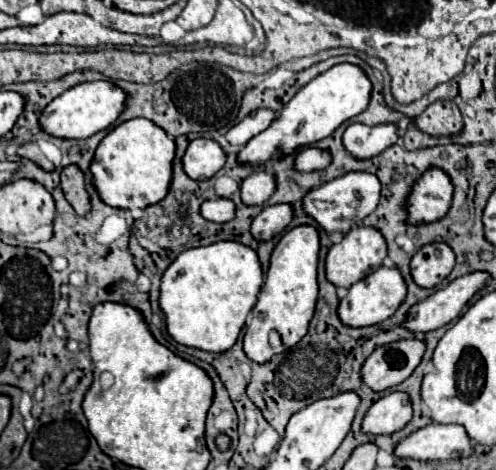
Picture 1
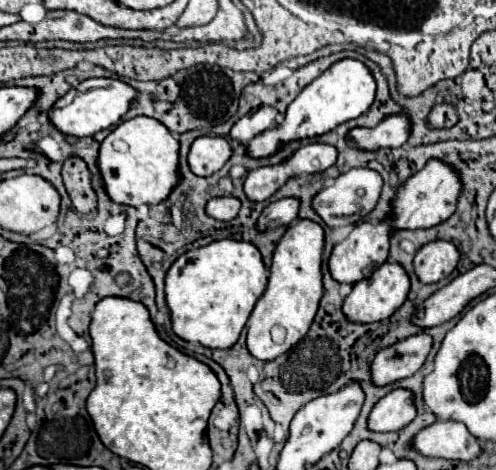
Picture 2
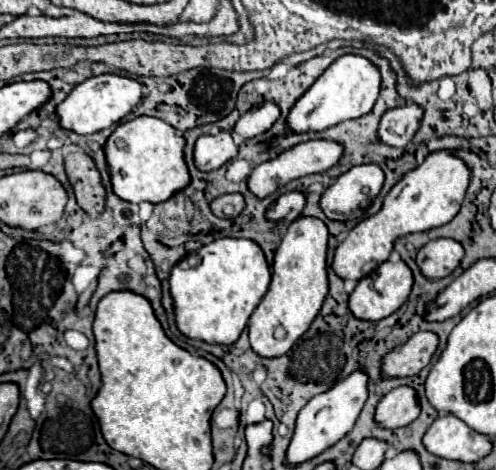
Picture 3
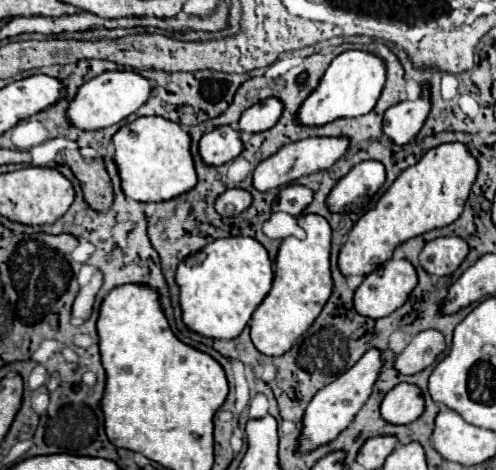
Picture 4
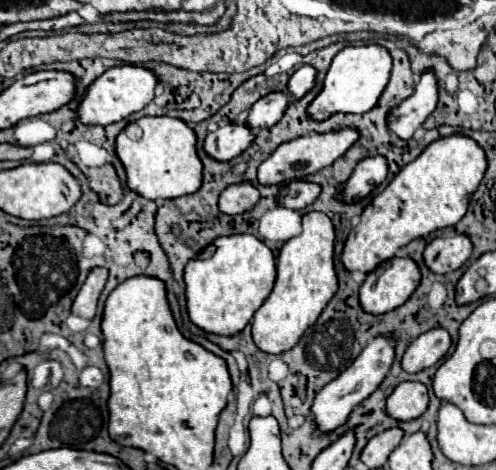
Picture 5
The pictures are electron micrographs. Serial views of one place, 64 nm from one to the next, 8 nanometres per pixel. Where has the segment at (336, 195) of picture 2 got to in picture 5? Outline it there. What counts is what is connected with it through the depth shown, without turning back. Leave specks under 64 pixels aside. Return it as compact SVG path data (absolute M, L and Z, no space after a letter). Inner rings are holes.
M370 156L364 158L352 172L348 184L344 184L344 192L340 194L342 200L362 200L366 198L378 184L386 180L388 174L388 160L384 156Z

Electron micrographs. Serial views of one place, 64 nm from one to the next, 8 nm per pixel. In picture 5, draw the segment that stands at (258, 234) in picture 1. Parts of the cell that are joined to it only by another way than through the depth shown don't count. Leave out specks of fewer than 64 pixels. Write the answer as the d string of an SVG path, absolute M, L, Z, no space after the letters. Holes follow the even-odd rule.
M292 180L280 186L278 204L292 208L292 210L306 210L320 194L322 186L308 180Z

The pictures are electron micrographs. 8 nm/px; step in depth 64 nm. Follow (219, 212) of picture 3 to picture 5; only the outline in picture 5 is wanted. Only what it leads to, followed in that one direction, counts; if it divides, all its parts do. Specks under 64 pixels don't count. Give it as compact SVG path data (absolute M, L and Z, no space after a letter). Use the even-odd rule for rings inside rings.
M238 182L238 184L230 184L222 194L220 194L220 210L224 214L236 216L242 214L246 210L252 210L254 204L260 200L260 192L254 184L250 182Z

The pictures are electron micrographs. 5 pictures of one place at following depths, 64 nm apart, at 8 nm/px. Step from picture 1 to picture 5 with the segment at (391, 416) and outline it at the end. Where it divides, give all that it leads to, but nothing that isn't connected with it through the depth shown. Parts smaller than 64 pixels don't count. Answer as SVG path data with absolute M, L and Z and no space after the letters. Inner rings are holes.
M402 382L386 400L386 410L396 420L414 420L428 408L428 388L422 382Z

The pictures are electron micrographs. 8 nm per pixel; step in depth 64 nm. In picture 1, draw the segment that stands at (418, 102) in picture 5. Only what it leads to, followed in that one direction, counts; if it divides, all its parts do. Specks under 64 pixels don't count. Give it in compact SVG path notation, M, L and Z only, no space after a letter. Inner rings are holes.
M350 124L344 132L344 146L356 158L372 158L398 142L398 124Z

